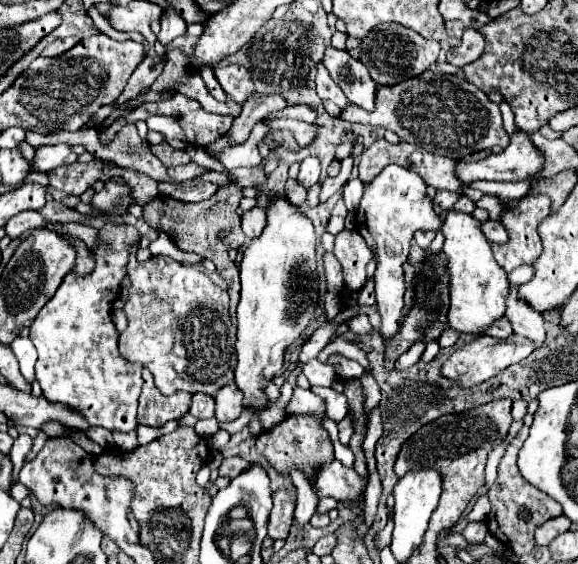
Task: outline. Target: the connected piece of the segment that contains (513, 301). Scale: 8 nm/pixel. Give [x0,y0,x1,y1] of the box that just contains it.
[507,285,545,349]

